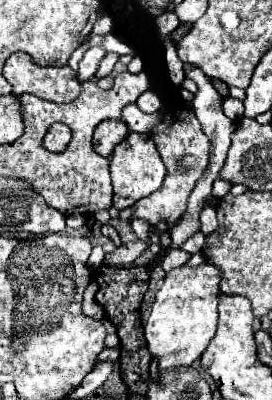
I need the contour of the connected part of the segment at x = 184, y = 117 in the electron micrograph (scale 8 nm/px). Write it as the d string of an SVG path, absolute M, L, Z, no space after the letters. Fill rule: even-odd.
M177 109L176 112L168 112L165 115L170 116L163 116L161 122L154 127L153 131L150 131L150 135L154 139L156 149L164 161L166 169L168 169L166 179L158 191L154 191L152 195L148 195L132 205L132 209L134 209L132 221L144 219L160 233L174 227L174 223L180 219L182 211L186 209L188 195L194 189L194 183L202 177L202 171L206 169L208 145L210 145L208 137L202 133L200 123L192 109Z

